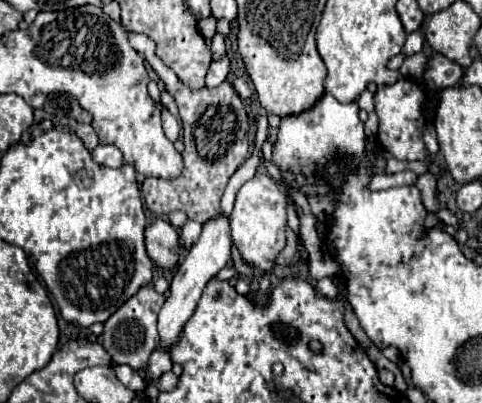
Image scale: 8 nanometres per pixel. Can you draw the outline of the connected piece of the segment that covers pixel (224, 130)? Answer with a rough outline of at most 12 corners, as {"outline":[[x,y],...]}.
{"outline":[[129,33],[177,101],[183,173],[147,179],[155,215],[219,213],[229,177],[249,155],[245,107],[229,81],[185,87]]}

